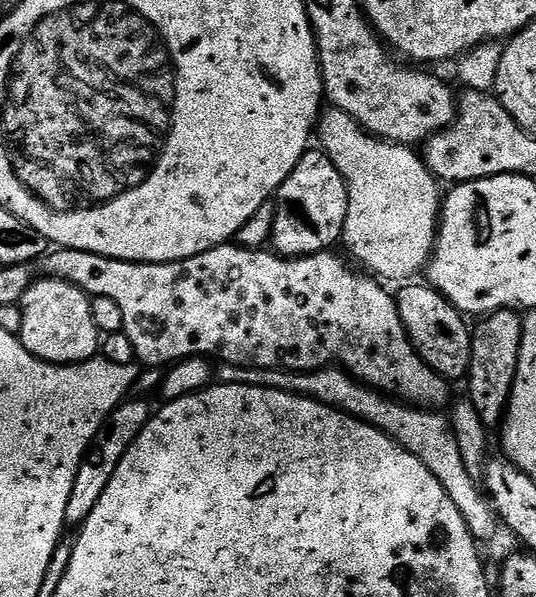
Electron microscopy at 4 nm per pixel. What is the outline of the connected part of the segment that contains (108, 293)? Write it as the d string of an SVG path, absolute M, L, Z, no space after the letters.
M228 243L219 245L215 249L210 249L204 253L198 253L192 257L186 257L183 261L160 261L158 263L113 261L109 257L102 257L96 253L81 251L80 249L60 248L58 253L58 276L62 280L75 285L79 289L84 289L92 298L108 297L109 299L117 299L117 307L121 307L121 315L125 315L124 330L132 341L136 358L144 366L147 364L171 367L178 362L186 360L188 357L202 357L204 355L212 355L211 353L220 353L229 364L235 365L234 367L245 369L291 369L294 373L308 373L314 369L325 369L338 363L352 377L362 381L364 385L370 385L372 389L382 391L387 395L398 395L400 398L410 402L412 406L421 409L428 411L442 410L444 408L442 405L451 397L451 389L447 386L450 385L448 378L430 369L419 357L419 352L415 349L415 344L407 338L407 332L401 323L398 300L392 294L390 297L379 286L382 284L374 276L368 275L358 268L355 268L356 270L350 269L335 254L335 251L314 253L308 257L285 257L267 247L248 249L245 245Z

